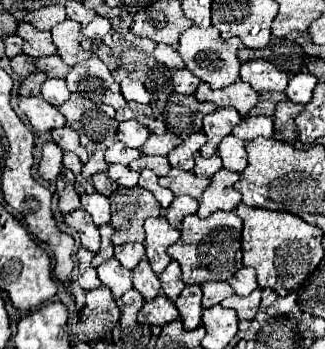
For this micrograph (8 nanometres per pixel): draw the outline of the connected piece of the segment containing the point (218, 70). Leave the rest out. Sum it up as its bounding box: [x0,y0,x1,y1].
[179,27,241,89]

